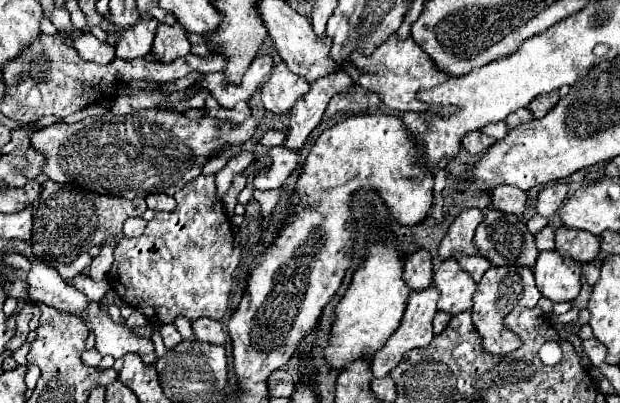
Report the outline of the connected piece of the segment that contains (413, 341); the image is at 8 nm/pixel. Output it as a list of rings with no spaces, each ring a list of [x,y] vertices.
[[[429,287],[427,291],[413,291],[409,295],[409,301],[407,301],[407,309],[405,309],[405,315],[401,319],[401,325],[399,329],[387,339],[387,343],[383,345],[383,349],[379,349],[373,357],[373,363],[371,363],[371,371],[377,379],[383,379],[389,375],[389,371],[401,361],[401,357],[415,349],[415,347],[429,347],[431,339],[433,339],[433,327],[431,327],[431,321],[437,313],[437,299],[439,299],[439,293],[435,291],[435,287]]]

